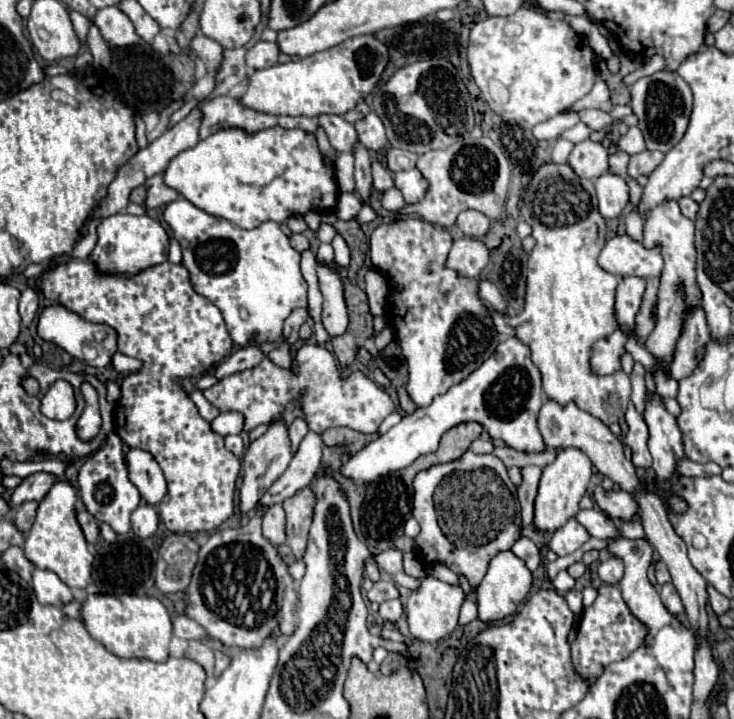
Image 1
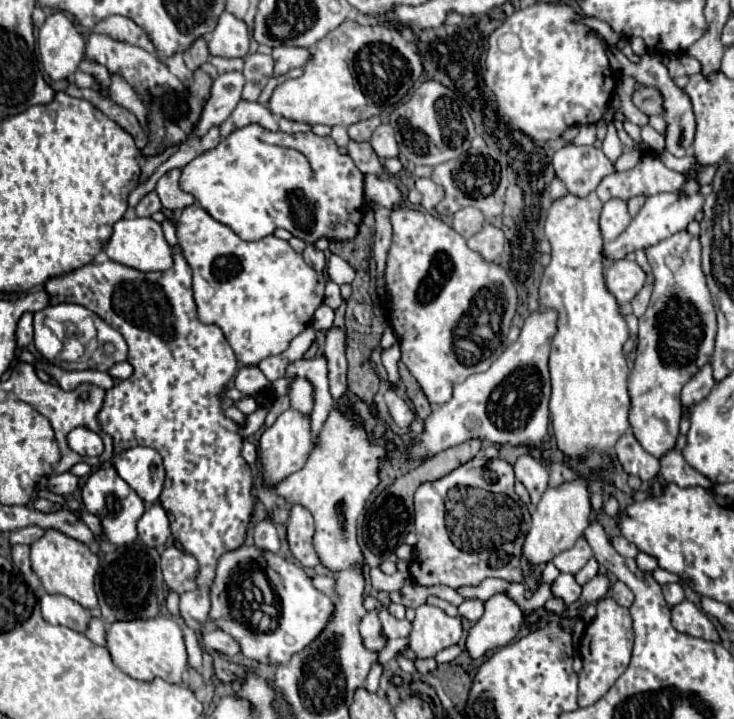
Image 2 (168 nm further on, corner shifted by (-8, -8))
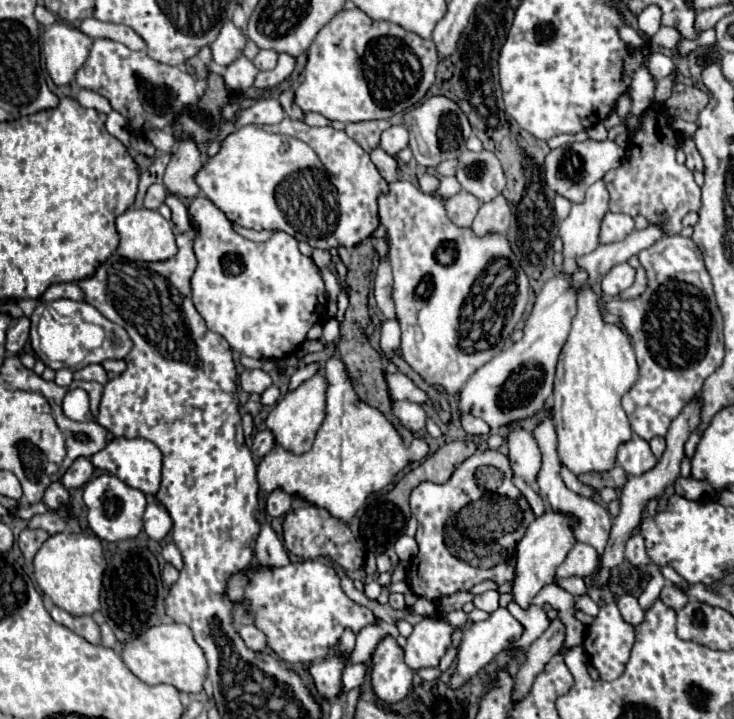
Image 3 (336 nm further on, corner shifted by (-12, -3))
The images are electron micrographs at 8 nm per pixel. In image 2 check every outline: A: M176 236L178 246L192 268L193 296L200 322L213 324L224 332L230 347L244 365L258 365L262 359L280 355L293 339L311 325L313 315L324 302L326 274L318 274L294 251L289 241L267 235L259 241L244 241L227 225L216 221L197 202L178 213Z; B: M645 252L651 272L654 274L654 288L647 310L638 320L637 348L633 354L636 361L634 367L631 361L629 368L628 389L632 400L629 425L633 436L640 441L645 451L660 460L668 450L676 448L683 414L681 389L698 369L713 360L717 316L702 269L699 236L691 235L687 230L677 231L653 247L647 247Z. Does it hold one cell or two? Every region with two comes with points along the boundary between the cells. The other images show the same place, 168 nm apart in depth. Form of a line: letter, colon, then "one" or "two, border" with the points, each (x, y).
A: one
B: one

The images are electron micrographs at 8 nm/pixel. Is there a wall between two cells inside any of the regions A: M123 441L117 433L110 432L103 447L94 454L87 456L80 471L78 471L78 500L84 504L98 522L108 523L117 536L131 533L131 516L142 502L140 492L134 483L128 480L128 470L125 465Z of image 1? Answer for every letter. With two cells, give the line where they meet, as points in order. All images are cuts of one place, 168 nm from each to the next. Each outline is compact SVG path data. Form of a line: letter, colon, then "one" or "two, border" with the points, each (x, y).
A: one

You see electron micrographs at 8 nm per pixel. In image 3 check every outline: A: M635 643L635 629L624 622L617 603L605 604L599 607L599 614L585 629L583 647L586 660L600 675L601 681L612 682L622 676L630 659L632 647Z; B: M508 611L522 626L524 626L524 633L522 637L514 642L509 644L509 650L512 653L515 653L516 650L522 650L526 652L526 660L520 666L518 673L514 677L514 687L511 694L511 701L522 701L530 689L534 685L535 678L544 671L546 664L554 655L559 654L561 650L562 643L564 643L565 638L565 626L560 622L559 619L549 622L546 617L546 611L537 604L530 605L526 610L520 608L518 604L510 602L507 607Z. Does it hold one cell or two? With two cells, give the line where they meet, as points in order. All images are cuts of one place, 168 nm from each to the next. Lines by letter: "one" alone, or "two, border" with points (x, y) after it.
A: one
B: two, border (550, 622), (526, 649), (526, 652)

